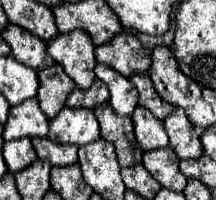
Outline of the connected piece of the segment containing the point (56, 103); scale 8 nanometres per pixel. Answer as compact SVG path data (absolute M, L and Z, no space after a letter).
M51 65L39 71L39 91L37 99L41 105L41 111L53 119L65 105L67 95L75 89L73 79L61 69L61 65Z

